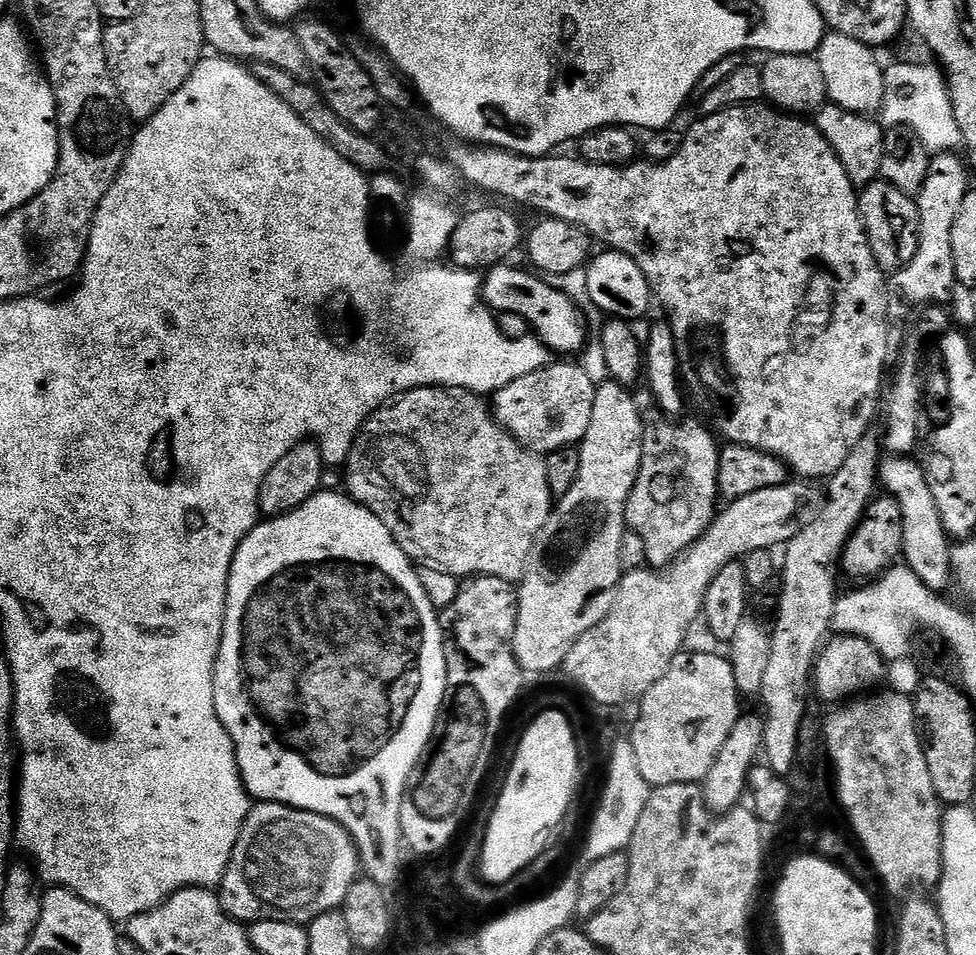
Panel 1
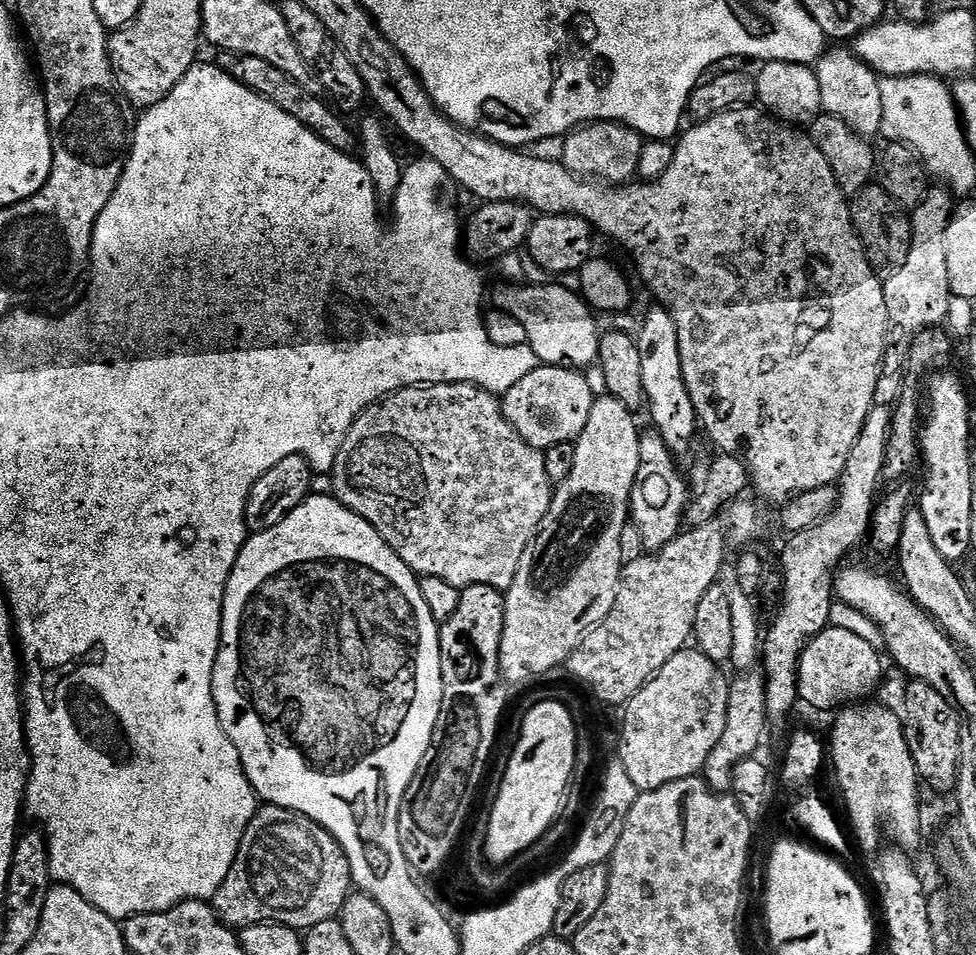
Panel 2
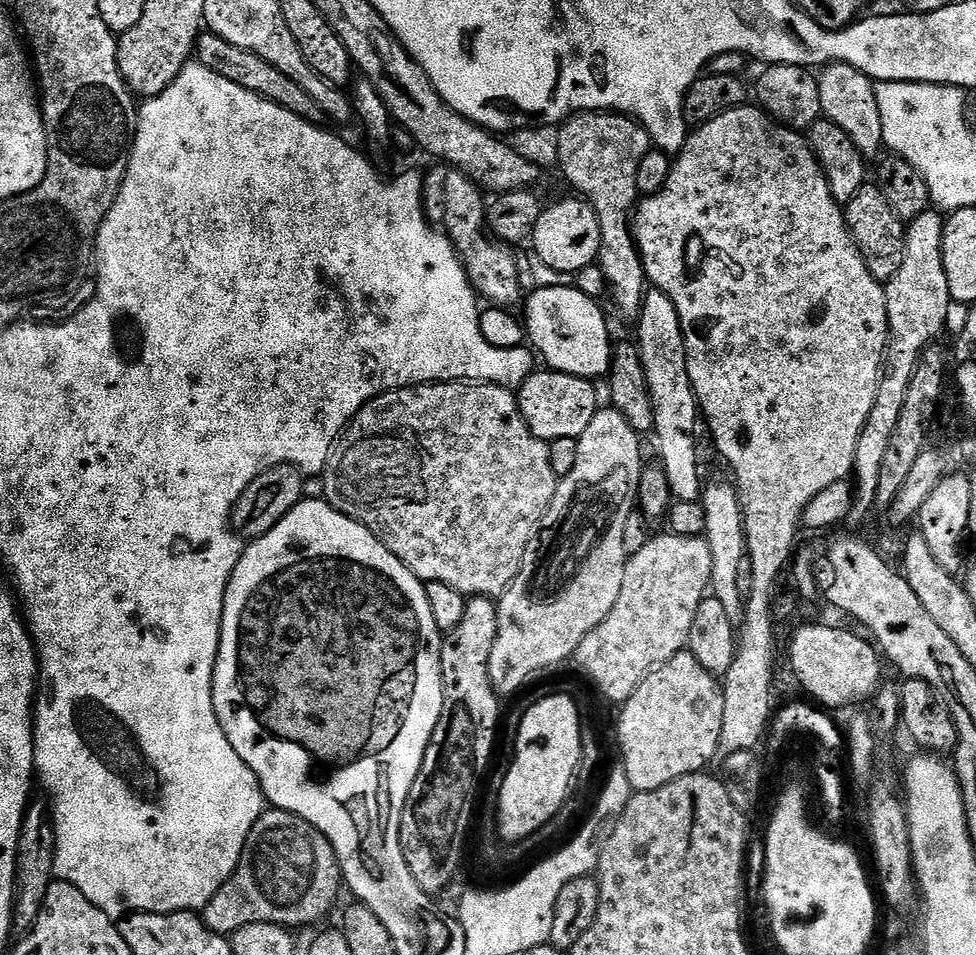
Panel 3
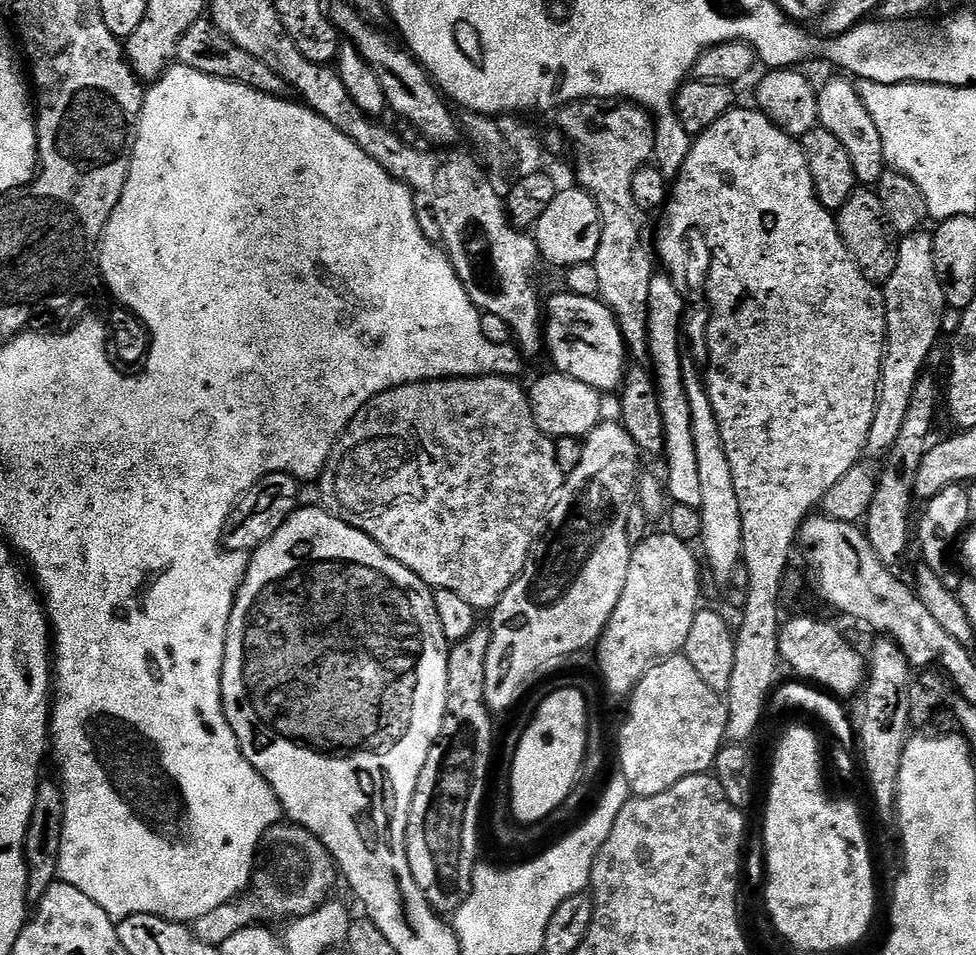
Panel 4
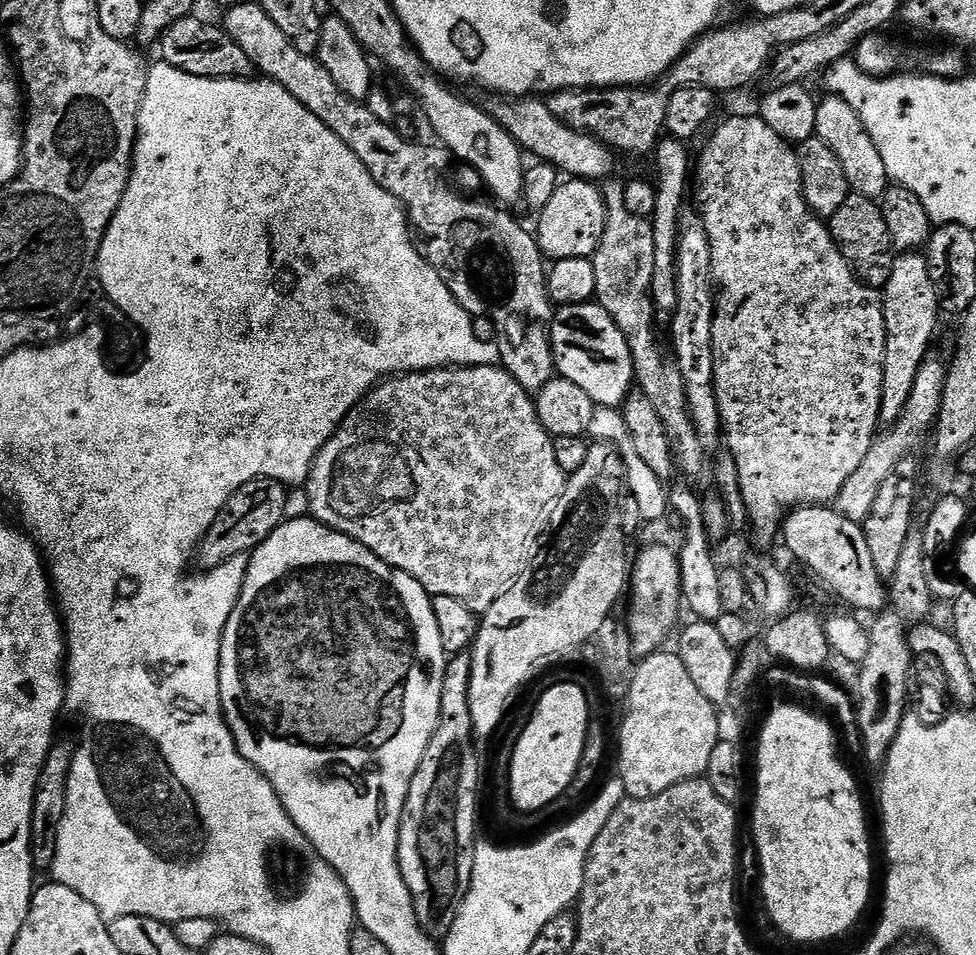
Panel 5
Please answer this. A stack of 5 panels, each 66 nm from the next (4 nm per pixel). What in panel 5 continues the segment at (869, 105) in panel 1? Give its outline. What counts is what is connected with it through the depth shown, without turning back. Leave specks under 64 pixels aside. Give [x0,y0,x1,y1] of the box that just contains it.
[815,94,890,201]

